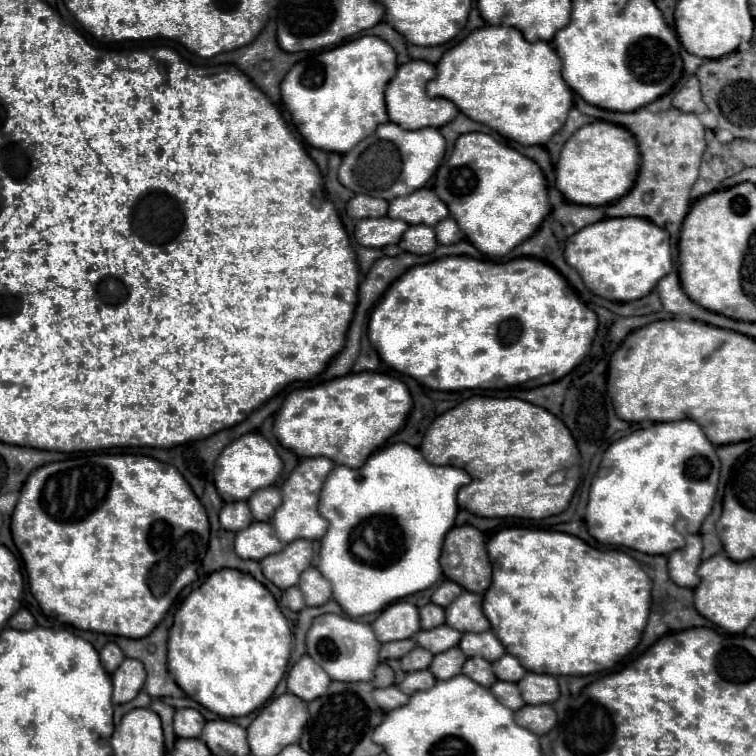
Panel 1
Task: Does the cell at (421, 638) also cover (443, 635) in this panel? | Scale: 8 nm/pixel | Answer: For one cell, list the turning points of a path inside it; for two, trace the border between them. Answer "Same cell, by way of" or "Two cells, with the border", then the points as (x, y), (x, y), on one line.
Same cell, by way of (432, 634)

